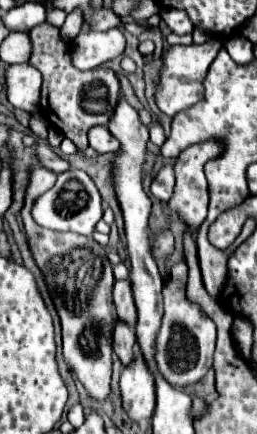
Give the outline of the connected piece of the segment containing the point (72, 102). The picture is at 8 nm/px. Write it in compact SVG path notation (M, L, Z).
M42 22L30 30L30 44L32 54L28 64L38 68L44 76L42 84L42 100L40 100L40 114L58 130L70 138L78 150L88 148L88 130L96 124L106 124L114 114L114 106L118 104L118 90L120 82L110 68L92 68L92 70L78 70L72 64L70 44L60 36L60 30L50 22Z

